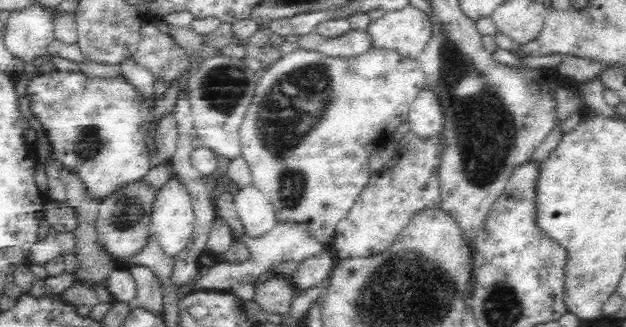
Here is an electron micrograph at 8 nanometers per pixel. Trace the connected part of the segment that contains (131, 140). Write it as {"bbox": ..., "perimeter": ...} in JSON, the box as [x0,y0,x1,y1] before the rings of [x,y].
{"bbox":[24,71,156,202],"perimeter":[[[57,71],[32,78],[24,96],[30,113],[45,129],[54,158],[77,176],[92,200],[104,202],[110,194],[140,183],[149,172],[150,156],[142,134],[151,132],[156,117],[123,76],[88,78],[82,72]]]}

